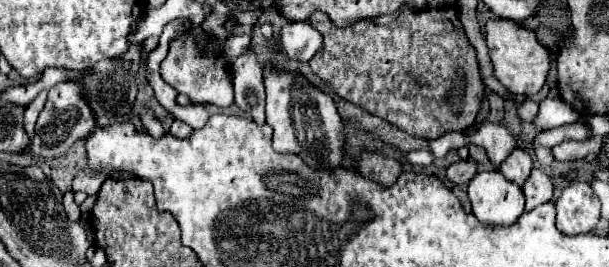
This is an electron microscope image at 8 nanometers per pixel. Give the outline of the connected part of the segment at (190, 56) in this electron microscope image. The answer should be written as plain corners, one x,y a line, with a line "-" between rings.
176,33
174,41
170,43
170,53
162,61
162,65
160,65
162,79
166,83
170,83
178,93
188,95
190,101
196,103
196,105
200,105
200,103
212,103
212,105
218,105
218,107
230,107
234,103
234,91
232,91
232,83
228,79
228,69
226,69
226,63
222,59
222,55
208,57
206,49
198,51
190,41
182,49
180,47
182,35
184,33

